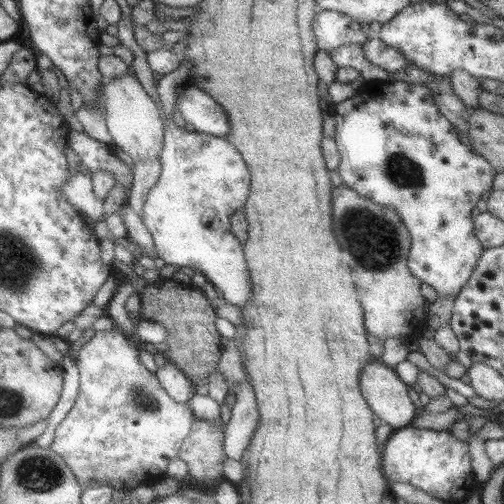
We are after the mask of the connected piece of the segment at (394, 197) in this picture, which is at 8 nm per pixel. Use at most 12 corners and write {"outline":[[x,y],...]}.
{"outline":[[430,88],[331,106],[341,184],[391,208],[411,274],[460,291],[496,170]]}

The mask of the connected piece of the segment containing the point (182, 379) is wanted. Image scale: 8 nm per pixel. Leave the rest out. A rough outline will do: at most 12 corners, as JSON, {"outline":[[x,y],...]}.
{"outline":[[169,359],[154,375],[178,403],[187,403],[194,385]]}

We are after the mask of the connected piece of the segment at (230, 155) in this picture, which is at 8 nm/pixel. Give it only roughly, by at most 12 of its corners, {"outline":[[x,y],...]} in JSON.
{"outline":[[164,122],[141,218],[157,257],[227,304],[252,284],[229,218],[249,169],[223,137]]}

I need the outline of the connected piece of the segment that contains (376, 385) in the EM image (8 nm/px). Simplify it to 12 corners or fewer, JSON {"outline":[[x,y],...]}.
{"outline":[[379,360],[364,364],[359,392],[375,418],[411,424],[404,382]]}

